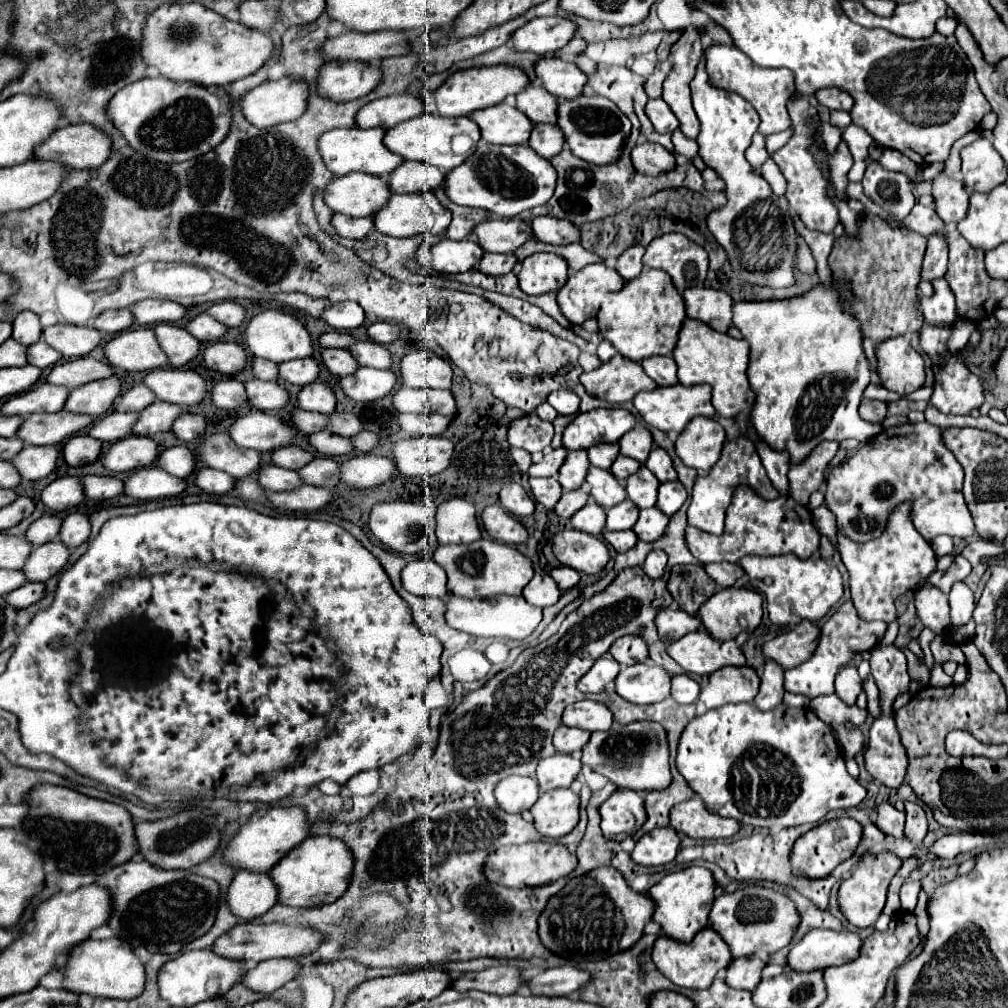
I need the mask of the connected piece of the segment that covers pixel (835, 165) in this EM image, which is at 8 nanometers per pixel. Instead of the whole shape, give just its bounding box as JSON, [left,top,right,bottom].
[830,143,854,199]

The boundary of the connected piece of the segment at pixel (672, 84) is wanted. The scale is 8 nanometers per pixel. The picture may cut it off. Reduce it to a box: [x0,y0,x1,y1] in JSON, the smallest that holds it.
[662,25,702,139]

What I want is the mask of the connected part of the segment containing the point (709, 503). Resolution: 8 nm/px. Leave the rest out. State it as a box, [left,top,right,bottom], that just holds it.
[688,437,780,535]

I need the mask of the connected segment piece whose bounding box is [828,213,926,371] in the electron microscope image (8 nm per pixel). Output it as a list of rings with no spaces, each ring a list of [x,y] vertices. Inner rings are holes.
[[[872,213],[860,215],[858,225],[858,239],[838,237],[834,241],[828,265],[838,281],[848,279],[856,289],[858,303],[850,311],[860,317],[864,333],[864,353],[868,357],[870,369],[876,371],[876,345],[890,337],[916,333],[922,325],[920,311],[916,309],[916,287],[920,283],[920,265],[926,251],[926,237],[910,229],[906,229],[906,233],[896,233],[896,229],[888,229],[888,223],[884,219]]]

